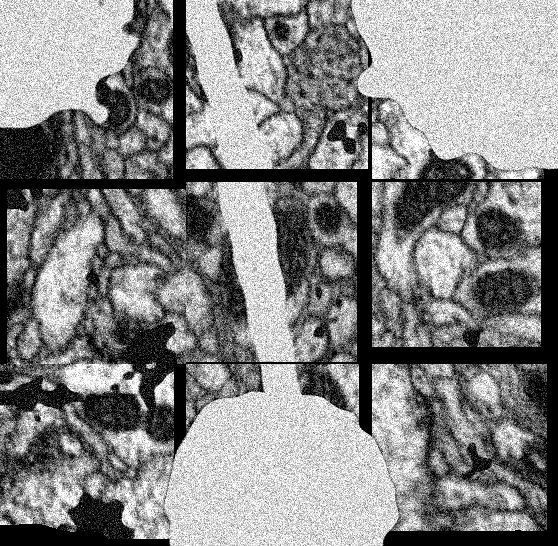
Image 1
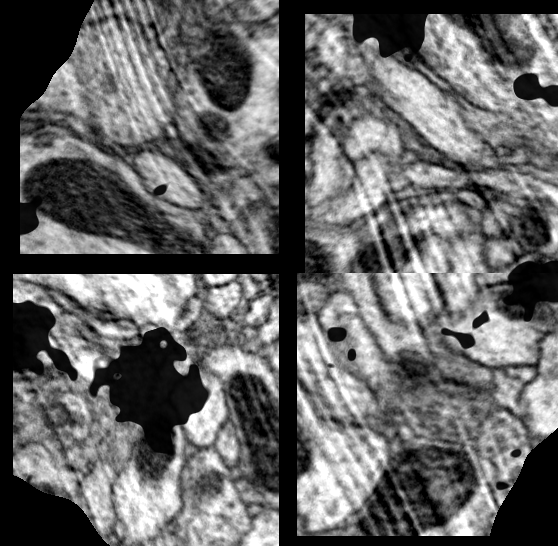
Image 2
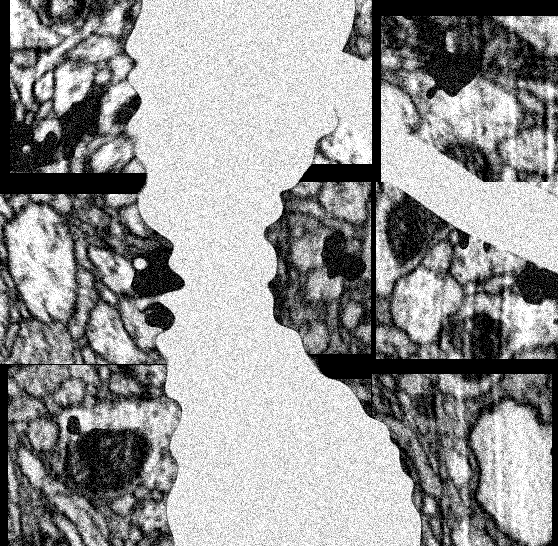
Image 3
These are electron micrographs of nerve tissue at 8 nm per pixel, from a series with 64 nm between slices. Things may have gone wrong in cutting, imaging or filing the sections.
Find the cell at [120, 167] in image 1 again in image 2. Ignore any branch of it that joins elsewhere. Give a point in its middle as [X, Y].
[475, 200]

